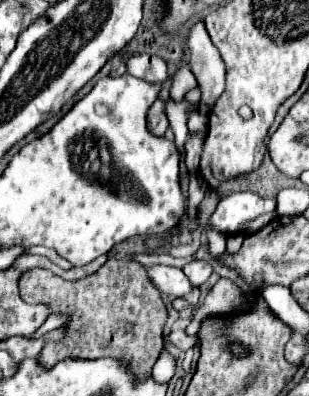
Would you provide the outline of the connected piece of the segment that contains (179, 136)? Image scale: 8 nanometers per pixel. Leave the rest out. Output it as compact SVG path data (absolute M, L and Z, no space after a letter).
M168 99L166 101L166 107L168 107L168 121L170 121L170 127L174 131L174 143L178 147L178 151L184 151L184 145L186 143L186 137L188 137L188 127L186 127L186 113L190 107L194 107L192 103L188 101L172 101Z

